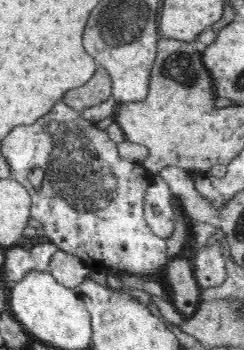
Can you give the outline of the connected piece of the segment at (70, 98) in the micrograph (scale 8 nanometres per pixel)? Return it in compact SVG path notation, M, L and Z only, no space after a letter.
M98 66L94 75L84 85L64 92L63 101L76 111L81 111L110 99L111 89L109 73L102 66Z

